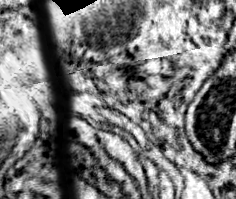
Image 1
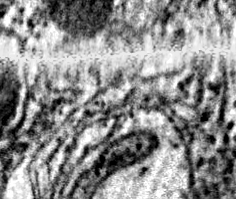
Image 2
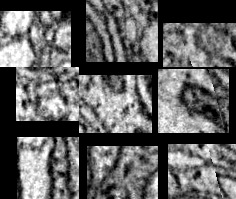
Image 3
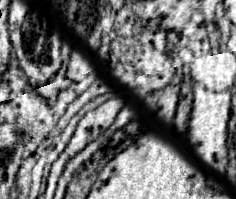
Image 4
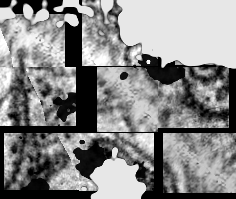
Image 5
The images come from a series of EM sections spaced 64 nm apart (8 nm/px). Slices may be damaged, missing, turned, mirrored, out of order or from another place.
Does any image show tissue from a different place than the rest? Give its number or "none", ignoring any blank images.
none

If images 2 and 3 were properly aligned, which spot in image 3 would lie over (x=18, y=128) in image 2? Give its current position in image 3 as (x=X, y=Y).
(x=140, y=123)

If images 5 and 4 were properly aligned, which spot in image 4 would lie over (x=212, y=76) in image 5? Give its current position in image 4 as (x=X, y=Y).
(x=32, y=66)

